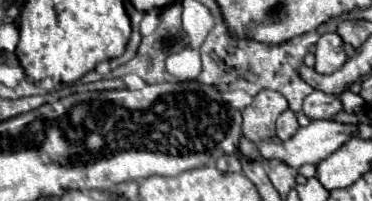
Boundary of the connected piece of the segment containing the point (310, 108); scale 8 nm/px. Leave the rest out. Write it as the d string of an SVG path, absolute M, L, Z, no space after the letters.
M313 91L303 101L303 113L309 119L331 119L341 109L343 109L341 101L329 93L323 93L323 91Z

